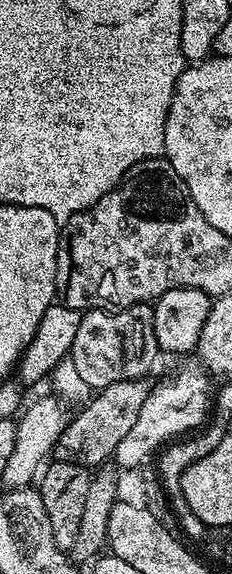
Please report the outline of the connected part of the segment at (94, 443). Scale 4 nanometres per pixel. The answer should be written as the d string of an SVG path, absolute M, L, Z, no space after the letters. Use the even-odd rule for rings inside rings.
M133 378L116 384L108 384L97 391L81 407L78 415L71 417L66 424L66 431L58 437L56 458L60 462L75 462L87 468L98 468L107 460L113 459L116 444L124 440L124 435L136 424L136 416L140 416L140 408L144 408L144 400L151 392L149 381Z

